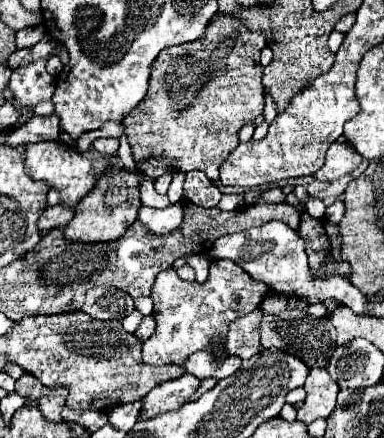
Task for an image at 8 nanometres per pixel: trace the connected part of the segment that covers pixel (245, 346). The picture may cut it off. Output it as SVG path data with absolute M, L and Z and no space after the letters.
M255 309L229 325L229 335L225 341L225 355L249 359L259 351L259 321L263 311Z

